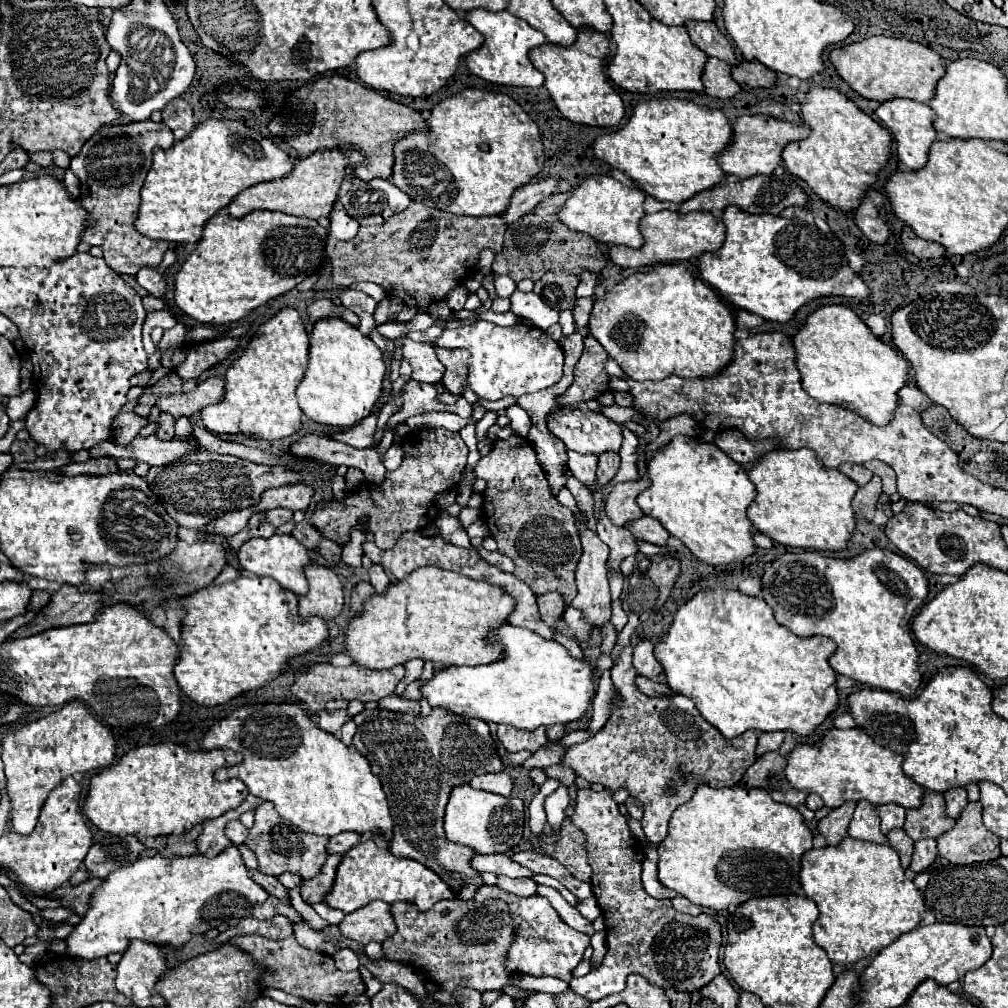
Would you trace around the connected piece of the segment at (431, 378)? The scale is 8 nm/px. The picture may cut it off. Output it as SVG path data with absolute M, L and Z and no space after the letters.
M401 338L403 358L409 360L413 368L413 378L419 382L439 382L443 376L443 364L437 360L431 344L417 344L411 338Z

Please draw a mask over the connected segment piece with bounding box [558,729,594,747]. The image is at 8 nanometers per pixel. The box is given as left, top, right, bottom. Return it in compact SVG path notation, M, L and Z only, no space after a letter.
M577 730L570 733L566 733L559 741L562 746L568 747L575 744L585 742L585 740L591 738L594 734L591 734L588 730Z

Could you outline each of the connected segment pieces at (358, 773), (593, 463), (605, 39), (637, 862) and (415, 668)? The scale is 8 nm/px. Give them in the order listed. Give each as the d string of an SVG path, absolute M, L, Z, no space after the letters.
M295 702L285 704L247 704L235 710L231 716L219 720L209 728L201 738L203 750L213 748L227 748L233 752L243 754L243 760L235 766L219 768L215 772L217 780L239 778L247 786L247 790L263 800L275 804L281 818L289 820L291 824L299 826L303 832L311 834L325 834L335 836L339 832L377 832L383 830L387 838L393 830L393 820L389 816L387 796L381 788L377 776L373 776L367 758L363 758L357 750L351 752L335 734L329 734L317 728L305 710Z
M567 452L569 460L569 470L571 474L581 480L593 494L593 500L595 500L595 506L593 506L593 516L595 520L599 518L599 512L601 512L601 504L603 504L603 488L597 484L597 456L595 454L577 454L577 452Z
M583 26L577 30L577 38L571 46L541 44L529 52L531 64L545 76L543 86L549 90L555 106L567 120L587 126L617 126L625 116L621 96L613 90L605 74L609 46L609 34L601 34Z
M577 790L577 802L575 802L573 814L569 818L587 838L585 852L587 852L589 866L593 868L591 888L593 888L599 908L603 910L603 918L605 918L605 926L607 926L607 954L603 958L603 964L597 970L589 972L587 976L573 978L569 982L571 990L595 1002L603 996L621 992L629 972L641 974L645 980L649 980L651 984L655 984L663 990L675 988L677 992L689 992L689 994L703 988L705 984L709 984L721 972L721 968L717 964L719 948L723 942L719 922L709 914L699 914L699 916L681 914L671 906L669 900L655 900L643 890L643 884L641 884L641 862L645 858L643 844L629 832L627 820L619 812L619 806L611 798L611 792L609 790L603 790L603 792Z
M409 660L409 662L405 664L405 676L401 678L401 682L399 682L397 688L395 688L395 694L397 694L397 696L407 688L407 684L411 684L413 680L417 680L417 678L421 676L423 666L425 666L423 660Z

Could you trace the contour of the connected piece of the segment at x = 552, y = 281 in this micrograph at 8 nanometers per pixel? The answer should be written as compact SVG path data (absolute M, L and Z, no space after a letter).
M547 272L541 280L535 282L533 292L553 310L571 310L575 306L575 288L579 284L579 276L573 274L553 274Z

